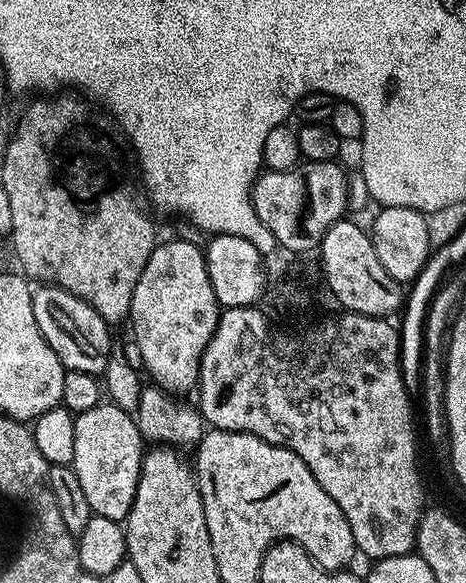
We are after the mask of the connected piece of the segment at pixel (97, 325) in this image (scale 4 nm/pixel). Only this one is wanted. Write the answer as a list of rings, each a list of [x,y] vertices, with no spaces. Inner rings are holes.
[[[43,287],[34,294],[33,315],[37,319],[37,327],[53,347],[53,355],[62,363],[64,370],[103,375],[106,371],[107,360],[110,359],[111,344],[113,337],[109,332],[107,322],[83,301],[75,300],[75,296],[63,289]],[[63,305],[63,309],[61,306]]]

